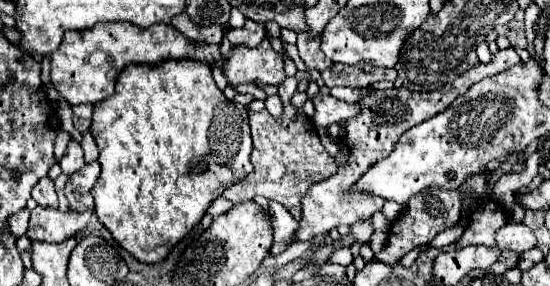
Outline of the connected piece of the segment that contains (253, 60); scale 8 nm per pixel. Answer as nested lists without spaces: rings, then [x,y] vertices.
[[[267,38],[257,48],[235,46],[225,64],[225,76],[233,84],[259,80],[263,84],[279,86],[285,78],[283,56],[271,48]]]

